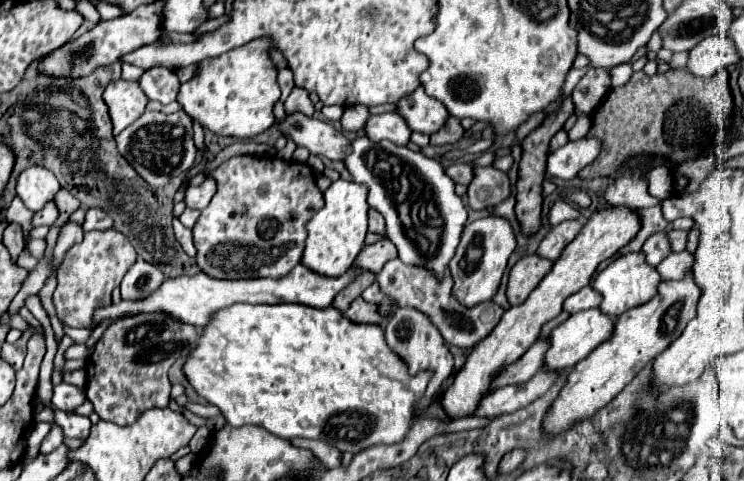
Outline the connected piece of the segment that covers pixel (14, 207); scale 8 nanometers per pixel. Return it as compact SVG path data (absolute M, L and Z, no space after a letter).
M16 195L16 197L12 199L12 203L10 203L10 207L8 207L8 211L6 211L6 219L14 219L16 223L20 223L20 225L24 227L24 239L27 243L30 240L30 229L32 229L32 225L30 225L32 213L26 209L26 205L22 203L22 199L18 199L18 195Z

